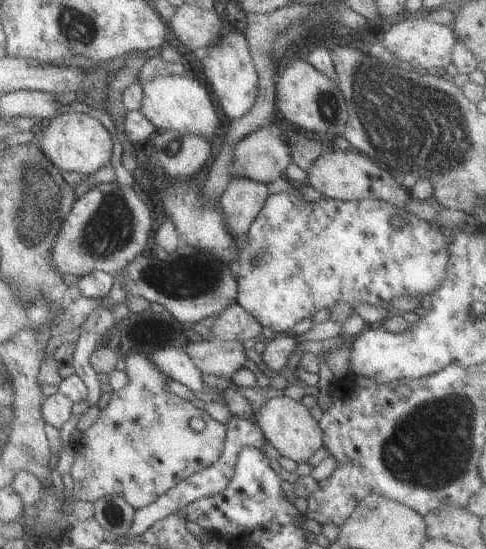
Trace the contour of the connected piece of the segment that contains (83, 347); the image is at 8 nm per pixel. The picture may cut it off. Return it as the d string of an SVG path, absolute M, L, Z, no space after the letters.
M105 296L100 300L101 304L78 327L78 338L72 354L74 374L84 382L87 388L86 396L82 401L90 402L91 406L96 406L101 391L88 356L96 347L100 346L108 334L106 330L110 330L115 322L112 316L114 308L110 309L105 304Z

